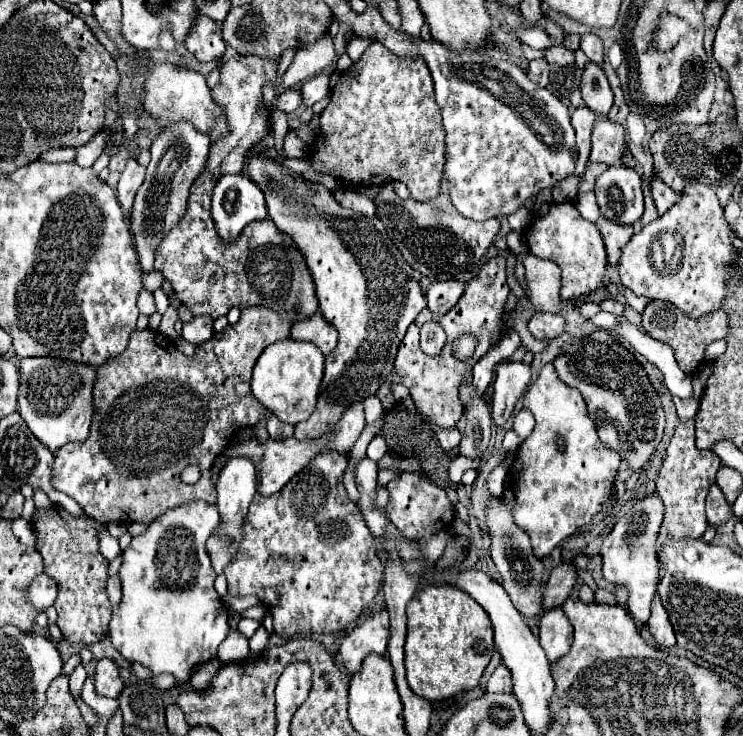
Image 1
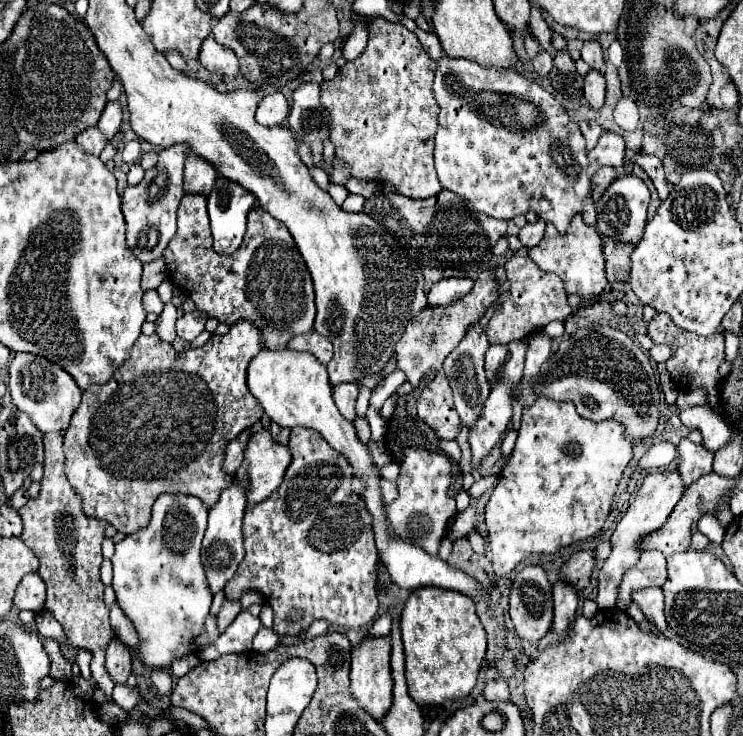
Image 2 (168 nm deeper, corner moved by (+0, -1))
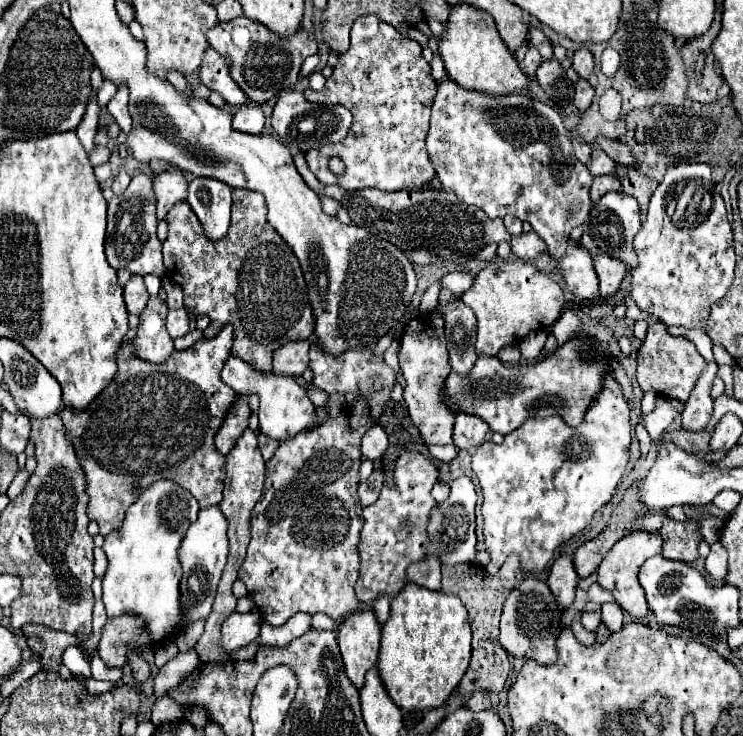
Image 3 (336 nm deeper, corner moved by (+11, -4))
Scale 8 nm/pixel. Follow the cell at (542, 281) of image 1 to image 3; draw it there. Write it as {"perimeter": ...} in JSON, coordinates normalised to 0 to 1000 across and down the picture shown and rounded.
{"perimeter":[[[673,352],[657,357],[643,374],[635,387],[622,401],[622,409],[638,420],[643,433],[641,450],[641,480],[643,482],[670,482],[670,477],[681,469],[697,466],[713,450],[729,447],[743,442],[759,414],[759,401],[754,387],[735,371],[724,368],[713,355],[703,352]]]}

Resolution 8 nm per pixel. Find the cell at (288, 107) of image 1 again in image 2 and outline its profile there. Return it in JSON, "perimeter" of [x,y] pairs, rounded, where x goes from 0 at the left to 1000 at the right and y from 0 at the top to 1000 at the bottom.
{"perimeter":[[[367,125],[367,128],[359,128],[349,147],[346,147],[346,166],[351,166],[354,171],[370,171],[370,168],[378,168],[386,163],[386,155],[389,155],[389,144],[386,144],[386,133],[378,128],[378,125]]]}

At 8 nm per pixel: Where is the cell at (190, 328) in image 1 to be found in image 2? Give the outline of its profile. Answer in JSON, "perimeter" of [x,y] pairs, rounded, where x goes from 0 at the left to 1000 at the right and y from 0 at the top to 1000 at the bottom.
{"perimeter":[[[257,424],[257,427],[246,427],[238,435],[238,457],[257,465],[262,462],[273,448],[276,448],[276,438],[279,438],[279,427],[265,429],[268,424]]]}

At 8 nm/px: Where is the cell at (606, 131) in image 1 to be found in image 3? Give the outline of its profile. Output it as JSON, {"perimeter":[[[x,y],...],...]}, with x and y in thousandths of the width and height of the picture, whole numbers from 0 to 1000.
{"perimeter":[[[799,200],[797,205],[797,221],[794,221],[794,235],[802,238],[824,238],[826,235],[826,216],[821,216],[808,200]]]}

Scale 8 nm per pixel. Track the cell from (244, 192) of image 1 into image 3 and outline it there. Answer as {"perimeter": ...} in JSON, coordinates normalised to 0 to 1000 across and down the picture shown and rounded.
{"perimeter":[[[264,240],[253,249],[253,276],[269,298],[280,325],[299,325],[310,306],[312,254],[291,246]]]}

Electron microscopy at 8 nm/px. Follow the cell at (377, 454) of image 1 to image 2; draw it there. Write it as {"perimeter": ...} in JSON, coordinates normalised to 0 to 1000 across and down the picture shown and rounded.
{"perimeter":[[[497,554],[494,557],[494,571],[497,571],[497,579],[499,579],[499,598],[502,601],[515,598],[515,592],[518,592],[518,571],[513,568],[513,563],[505,560],[502,554]]]}

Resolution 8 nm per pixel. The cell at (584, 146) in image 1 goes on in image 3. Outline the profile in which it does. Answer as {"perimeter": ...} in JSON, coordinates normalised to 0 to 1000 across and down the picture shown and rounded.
{"perimeter":[[[773,189],[770,194],[773,194],[773,208],[775,208],[775,213],[778,213],[786,224],[791,224],[791,219],[794,219],[794,208],[797,208],[797,200],[794,200],[791,194],[786,194],[783,189]]]}

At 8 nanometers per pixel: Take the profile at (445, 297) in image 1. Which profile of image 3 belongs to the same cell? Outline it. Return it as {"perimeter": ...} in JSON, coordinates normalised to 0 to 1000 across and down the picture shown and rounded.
{"perimeter":[[[614,368],[614,371],[603,371],[595,376],[595,387],[603,390],[616,404],[635,390],[635,382],[638,382],[638,374],[627,371],[627,368]]]}

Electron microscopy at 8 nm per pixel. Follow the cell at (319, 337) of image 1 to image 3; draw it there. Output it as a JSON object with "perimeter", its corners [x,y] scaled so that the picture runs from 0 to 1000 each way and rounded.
{"perimeter":[[[388,463],[369,480],[369,507],[406,510],[415,499],[417,463]]]}

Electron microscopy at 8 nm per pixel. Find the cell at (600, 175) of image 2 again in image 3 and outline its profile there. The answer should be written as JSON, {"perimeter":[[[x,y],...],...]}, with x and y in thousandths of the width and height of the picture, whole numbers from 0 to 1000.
{"perimeter":[[[810,238],[810,240],[799,240],[797,257],[794,257],[794,268],[799,273],[805,273],[813,262],[821,260],[834,260],[834,246],[826,238]]]}

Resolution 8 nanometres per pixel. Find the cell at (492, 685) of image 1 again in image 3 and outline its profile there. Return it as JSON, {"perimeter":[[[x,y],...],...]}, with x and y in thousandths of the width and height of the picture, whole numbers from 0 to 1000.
{"perimeter":[[[641,939],[633,944],[630,955],[627,955],[630,963],[635,966],[651,966],[651,963],[659,963],[659,944],[654,939]]]}

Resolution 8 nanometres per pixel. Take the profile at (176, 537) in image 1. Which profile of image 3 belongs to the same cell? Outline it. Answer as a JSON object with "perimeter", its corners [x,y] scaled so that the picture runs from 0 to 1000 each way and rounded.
{"perimeter":[[[215,651],[205,659],[199,659],[199,664],[194,664],[188,670],[188,675],[172,689],[164,716],[145,724],[143,735],[137,740],[137,746],[143,749],[143,757],[145,757],[145,776],[137,787],[137,800],[140,800],[137,817],[140,817],[145,838],[156,838],[164,833],[188,836],[191,841],[197,841],[197,846],[199,846],[197,857],[205,863],[207,874],[229,865],[234,852],[240,852],[240,844],[245,841],[245,830],[242,830],[245,770],[240,762],[240,743],[242,743],[242,735],[245,735],[248,724],[253,721],[253,716],[264,708],[266,694],[269,694],[269,689],[266,689],[266,681],[258,675],[258,670],[253,670],[234,654]]]}

